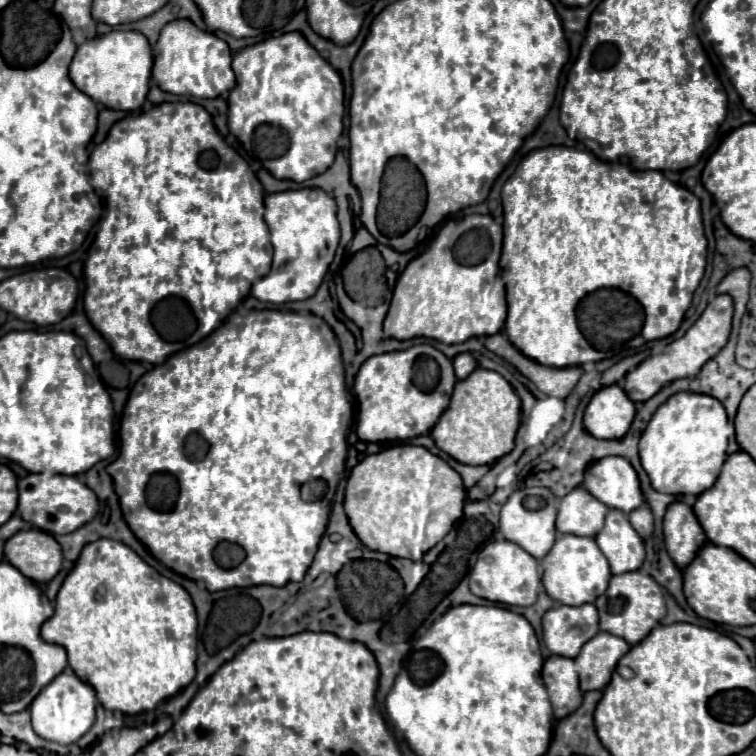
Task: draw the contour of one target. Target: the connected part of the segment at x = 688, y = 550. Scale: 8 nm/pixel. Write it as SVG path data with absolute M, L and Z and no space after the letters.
M674 502L664 516L664 542L674 564L684 570L706 544L704 530L696 522L692 506L686 502Z

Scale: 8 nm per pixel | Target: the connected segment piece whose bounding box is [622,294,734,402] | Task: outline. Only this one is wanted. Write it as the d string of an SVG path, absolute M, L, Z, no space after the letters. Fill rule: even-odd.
M720 294L714 296L706 310L700 314L700 318L688 328L688 332L674 340L672 344L668 344L660 354L646 358L634 372L626 374L624 378L624 392L628 394L628 398L632 402L646 402L648 398L652 398L662 386L678 380L678 378L694 378L700 368L712 360L728 342L730 336L730 328L732 328L732 312L734 312L734 302L730 296Z

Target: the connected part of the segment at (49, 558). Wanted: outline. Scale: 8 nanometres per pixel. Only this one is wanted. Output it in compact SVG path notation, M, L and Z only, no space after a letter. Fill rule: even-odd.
M42 530L16 532L4 546L6 560L36 584L50 582L62 568L62 550Z

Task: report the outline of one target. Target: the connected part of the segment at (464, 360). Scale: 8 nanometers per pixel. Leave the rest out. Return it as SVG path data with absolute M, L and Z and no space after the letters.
M468 352L458 354L458 356L454 358L454 372L456 372L456 378L458 378L458 380L468 378L468 374L470 374L472 370L476 370L476 366L478 366L478 362L476 362L474 356L468 354Z

